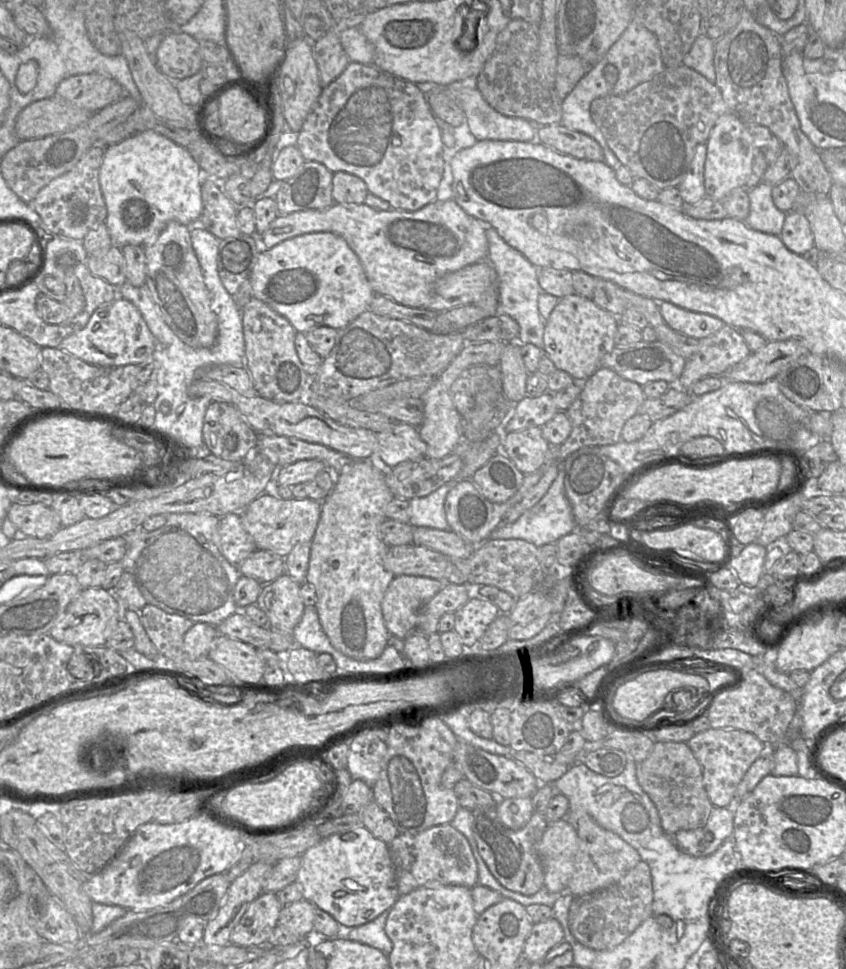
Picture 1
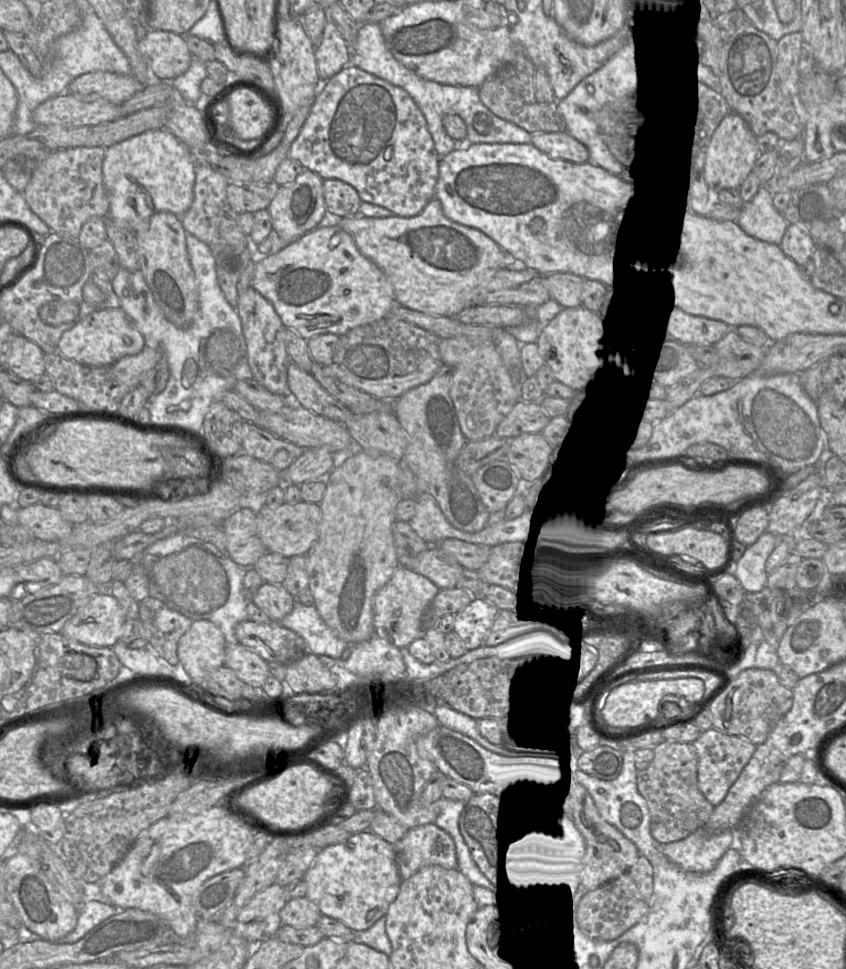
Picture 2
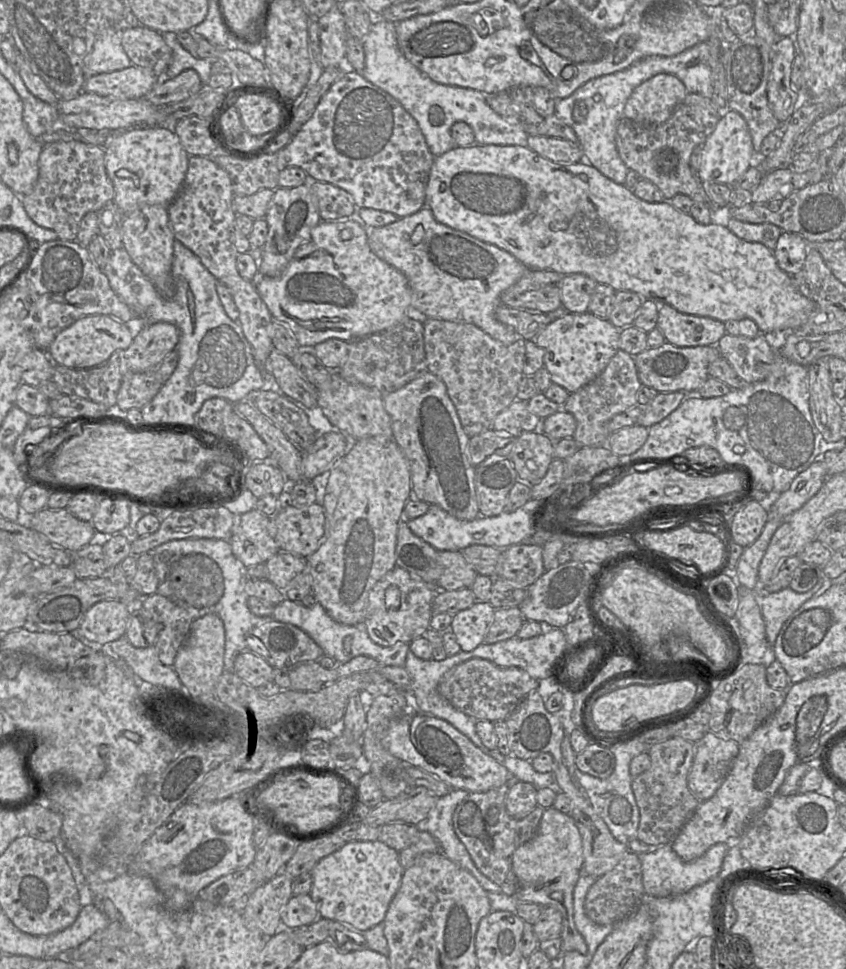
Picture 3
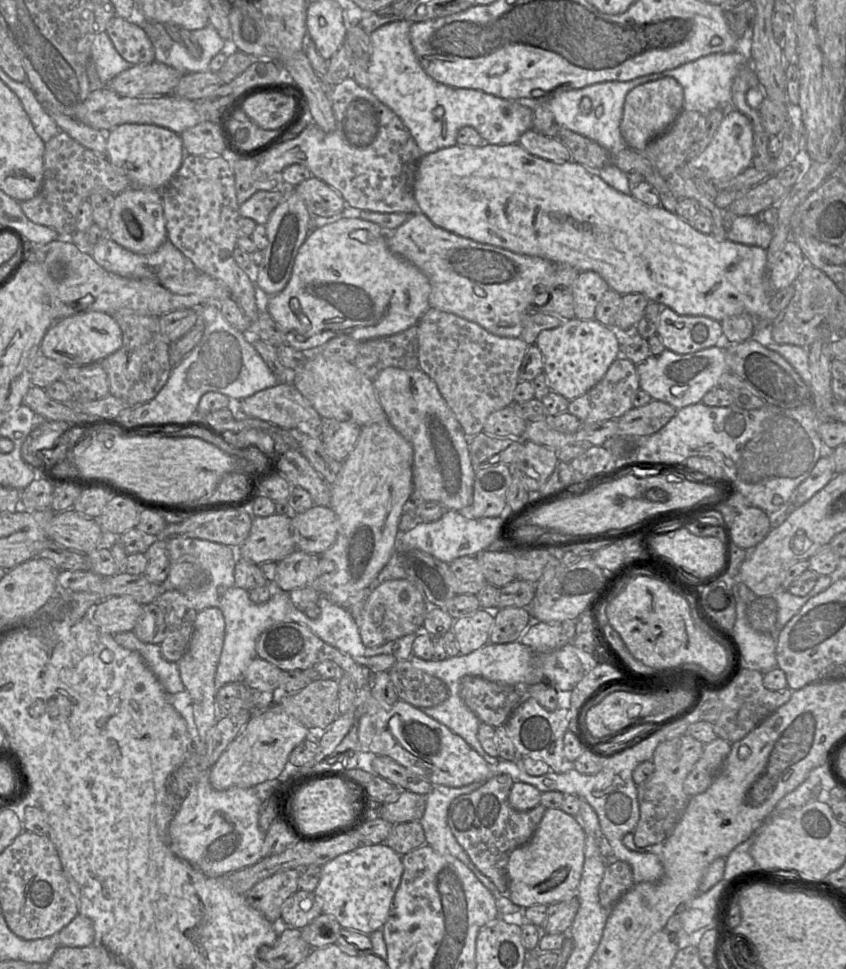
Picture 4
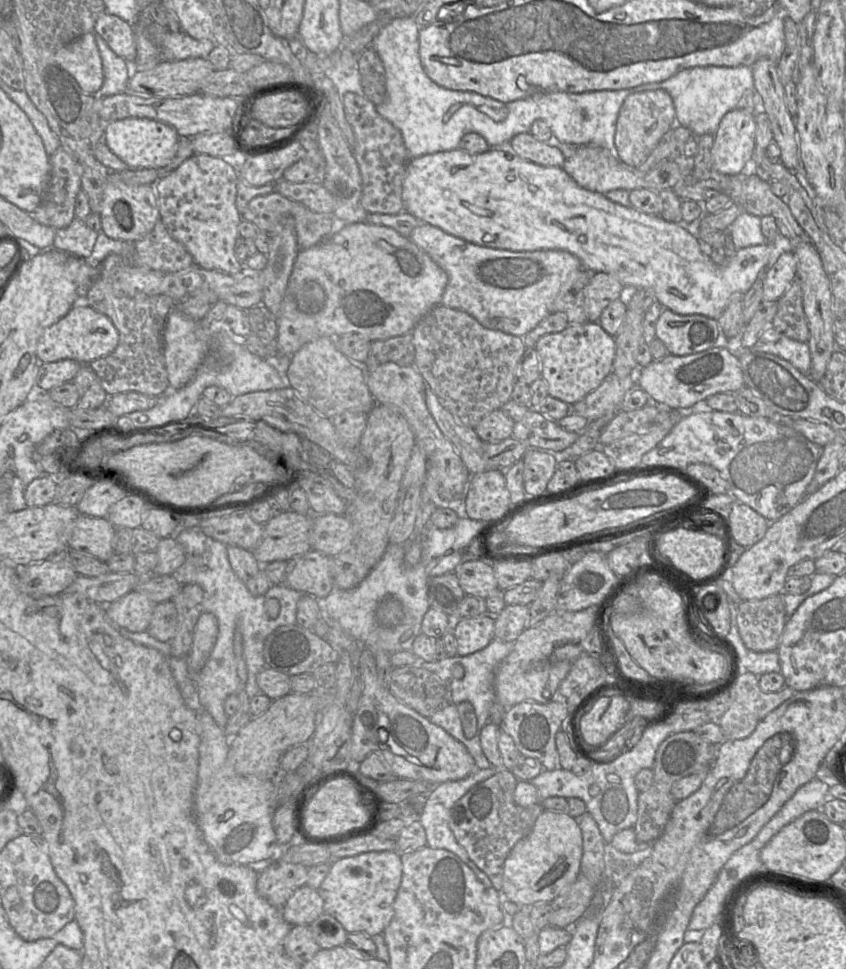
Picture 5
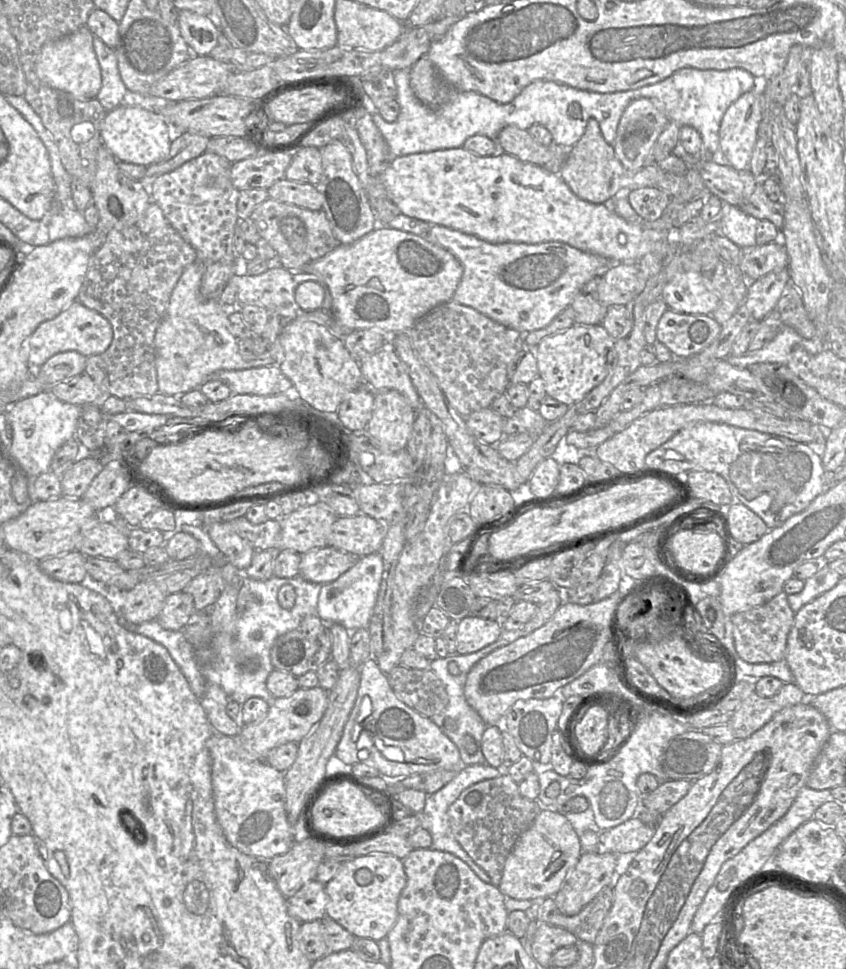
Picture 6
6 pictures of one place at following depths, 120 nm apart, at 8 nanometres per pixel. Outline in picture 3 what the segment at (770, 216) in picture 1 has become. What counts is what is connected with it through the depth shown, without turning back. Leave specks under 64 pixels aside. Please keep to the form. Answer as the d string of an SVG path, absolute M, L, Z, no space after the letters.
M729 217L716 220L721 220L739 238L761 243L771 250L774 250L783 232L781 228L771 223L752 224Z

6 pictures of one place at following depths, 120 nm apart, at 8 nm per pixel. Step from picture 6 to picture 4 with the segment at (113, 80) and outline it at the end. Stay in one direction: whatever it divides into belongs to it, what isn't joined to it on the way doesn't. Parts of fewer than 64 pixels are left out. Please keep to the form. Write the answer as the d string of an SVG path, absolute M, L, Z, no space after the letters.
M106 32L95 36L91 58L95 65L97 85L102 86L108 86L114 77L132 66L121 57Z

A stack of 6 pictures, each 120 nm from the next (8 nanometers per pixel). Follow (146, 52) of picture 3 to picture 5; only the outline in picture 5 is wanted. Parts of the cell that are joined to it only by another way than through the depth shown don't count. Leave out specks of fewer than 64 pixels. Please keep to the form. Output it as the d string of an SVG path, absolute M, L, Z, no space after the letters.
M104 12L95 22L94 33L100 35L116 55L132 64L136 57L134 25Z

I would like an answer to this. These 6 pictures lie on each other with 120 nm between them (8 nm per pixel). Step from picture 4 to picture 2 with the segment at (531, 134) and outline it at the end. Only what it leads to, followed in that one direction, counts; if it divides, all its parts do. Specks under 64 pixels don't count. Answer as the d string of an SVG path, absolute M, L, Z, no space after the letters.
M567 131L535 134L532 135L530 143L552 159L576 164L589 162L588 149Z

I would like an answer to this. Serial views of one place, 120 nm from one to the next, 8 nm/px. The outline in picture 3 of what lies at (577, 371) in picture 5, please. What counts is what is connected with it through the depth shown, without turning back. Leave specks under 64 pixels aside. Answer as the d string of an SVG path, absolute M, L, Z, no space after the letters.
M589 311L566 313L548 324L536 336L535 343L544 350L544 367L552 383L563 387L570 394L591 383L620 349L620 330L608 319L599 318Z

